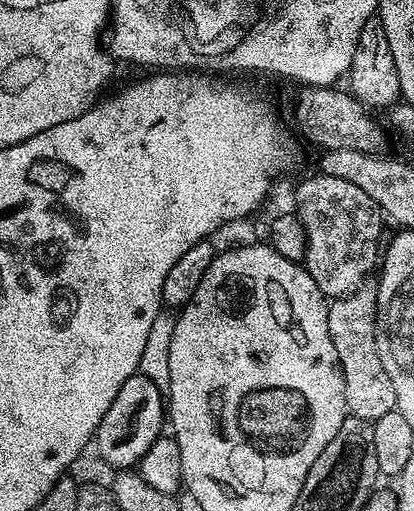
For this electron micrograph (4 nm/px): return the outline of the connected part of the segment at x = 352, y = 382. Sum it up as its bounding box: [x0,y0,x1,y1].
[328,284,396,423]

